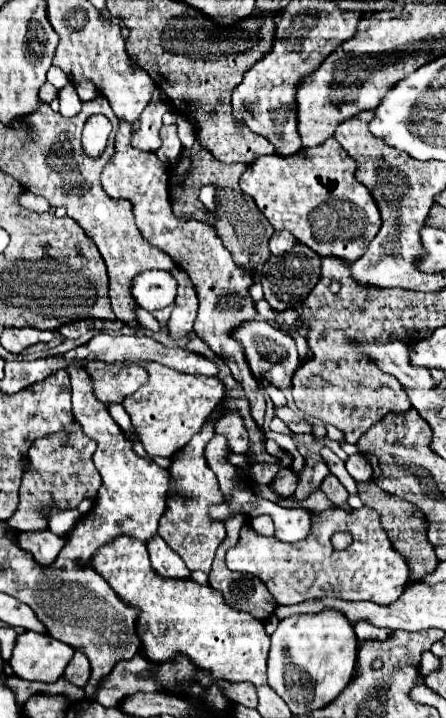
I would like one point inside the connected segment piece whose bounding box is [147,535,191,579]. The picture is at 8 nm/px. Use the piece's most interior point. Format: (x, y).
(165, 561)

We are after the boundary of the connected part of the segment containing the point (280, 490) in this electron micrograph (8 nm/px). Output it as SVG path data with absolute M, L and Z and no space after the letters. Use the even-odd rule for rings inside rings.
M281 467L277 471L271 487L279 497L291 497L297 489L297 473L293 473L293 469L289 469L289 467Z

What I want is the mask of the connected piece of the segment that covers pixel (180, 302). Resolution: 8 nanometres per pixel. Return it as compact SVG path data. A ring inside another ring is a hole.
M179 267L171 269L171 275L177 281L177 299L175 309L167 322L167 329L173 339L180 339L193 331L195 313L197 313L197 295L193 289L193 283L189 281L189 275L181 271Z

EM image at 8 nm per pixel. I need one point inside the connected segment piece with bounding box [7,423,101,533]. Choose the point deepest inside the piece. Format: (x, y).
(55, 462)

